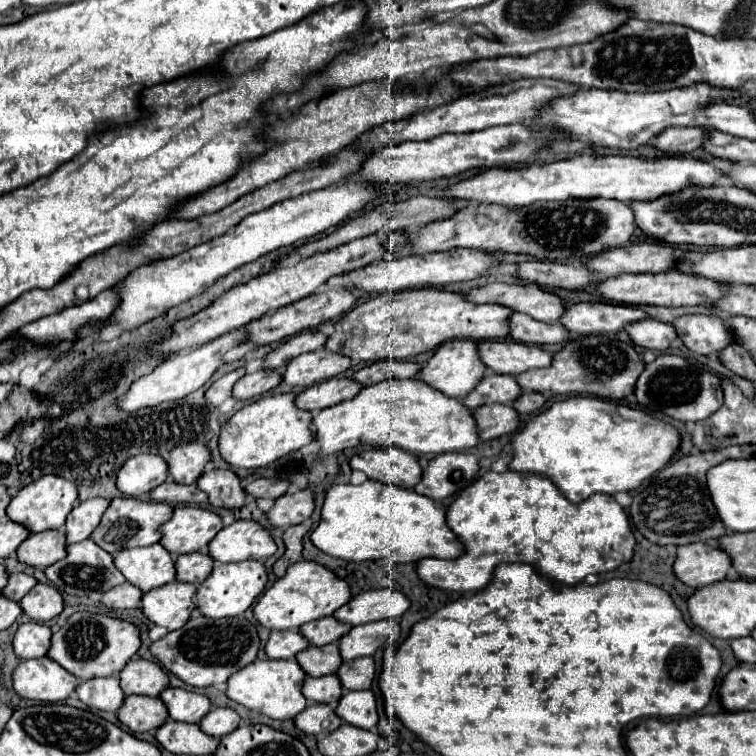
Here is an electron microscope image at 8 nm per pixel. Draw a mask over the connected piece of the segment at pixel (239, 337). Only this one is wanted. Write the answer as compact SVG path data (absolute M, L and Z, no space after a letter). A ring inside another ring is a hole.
M245 329L225 333L225 337L217 337L217 339L209 341L209 343L205 343L201 347L185 351L183 355L181 353L171 355L169 359L159 363L159 367L153 369L149 375L143 375L137 381L133 381L133 385L127 389L127 393L123 393L117 399L117 409L123 409L123 411L131 413L131 411L137 411L141 407L153 407L153 405L159 405L163 401L175 401L175 399L181 399L181 397L189 395L191 391L199 389L205 381L209 381L209 377L217 371L217 367L223 365L223 361L221 361L223 355L231 347L241 345L241 341L247 341Z

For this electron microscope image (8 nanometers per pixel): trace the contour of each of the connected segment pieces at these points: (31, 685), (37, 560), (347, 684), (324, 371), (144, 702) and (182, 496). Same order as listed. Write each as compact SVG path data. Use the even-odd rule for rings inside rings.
M47 657L21 661L13 671L13 689L23 699L57 703L65 701L75 687L77 677Z
M61 529L49 533L35 533L17 547L17 559L23 565L45 569L65 557L65 547L65 533Z
M361 657L361 659L353 659L353 661L345 661L339 671L337 677L341 681L341 687L347 691L361 691L361 689L369 689L375 677L375 663L371 657Z
M317 349L313 353L303 353L301 357L289 361L289 367L283 373L283 381L291 387L311 387L313 383L345 373L349 367L349 357Z
M129 695L125 697L121 709L117 711L117 717L133 733L145 733L159 729L165 723L167 709L159 697Z
M171 479L155 487L149 497L159 503L207 503L207 497L199 493L197 485L177 485Z

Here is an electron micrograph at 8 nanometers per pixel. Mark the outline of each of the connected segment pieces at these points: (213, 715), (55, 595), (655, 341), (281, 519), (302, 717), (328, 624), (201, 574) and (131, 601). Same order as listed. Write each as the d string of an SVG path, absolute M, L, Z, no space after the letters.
M219 707L219 709L211 709L211 713L201 719L199 727L209 737L221 737L221 735L235 731L239 727L239 723L241 723L241 719L233 709Z
M37 583L25 597L23 597L23 611L33 621L49 621L63 611L63 597L53 585Z
M641 319L641 321L629 323L625 325L625 333L633 341L633 345L643 349L657 349L657 351L669 349L671 341L677 337L671 325L655 319Z
M289 491L275 499L275 505L267 511L267 519L273 527L289 527L307 521L313 513L311 491Z
M313 703L313 705L305 707L295 717L295 727L301 729L303 733L309 733L309 735L331 733L339 725L341 725L341 721L337 719L335 711L329 705L321 705L321 703Z
M325 617L325 619L317 619L311 623L301 625L299 633L309 641L309 645L321 647L333 641L339 641L343 635L349 633L349 625L347 623L339 623L335 621L335 617Z
M189 553L189 555L179 555L175 561L175 573L177 581L181 583L193 583L199 585L209 577L213 569L213 559L205 553Z
M121 583L115 589L105 591L105 595L101 595L101 603L109 609L133 609L139 607L141 595L143 595L141 589L129 583Z

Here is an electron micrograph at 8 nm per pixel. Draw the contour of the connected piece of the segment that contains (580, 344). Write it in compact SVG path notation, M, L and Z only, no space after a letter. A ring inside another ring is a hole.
M587 335L569 339L563 349L553 353L553 363L547 369L529 369L515 377L523 391L537 393L561 393L561 395L593 395L599 399L619 401L633 393L635 381L641 375L645 363L639 359L631 343L621 343L613 335Z

